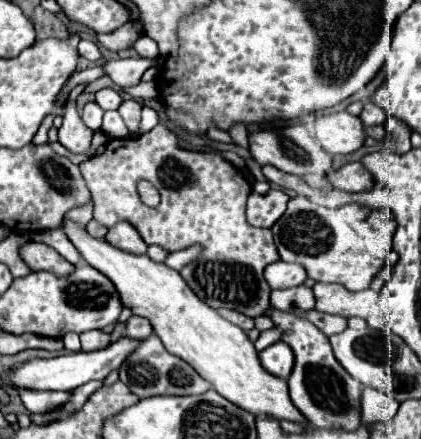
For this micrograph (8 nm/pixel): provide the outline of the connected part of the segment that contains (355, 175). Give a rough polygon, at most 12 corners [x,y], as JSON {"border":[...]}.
{"border":[[361,162],[331,170],[325,178],[341,190],[361,192],[373,186]]}

